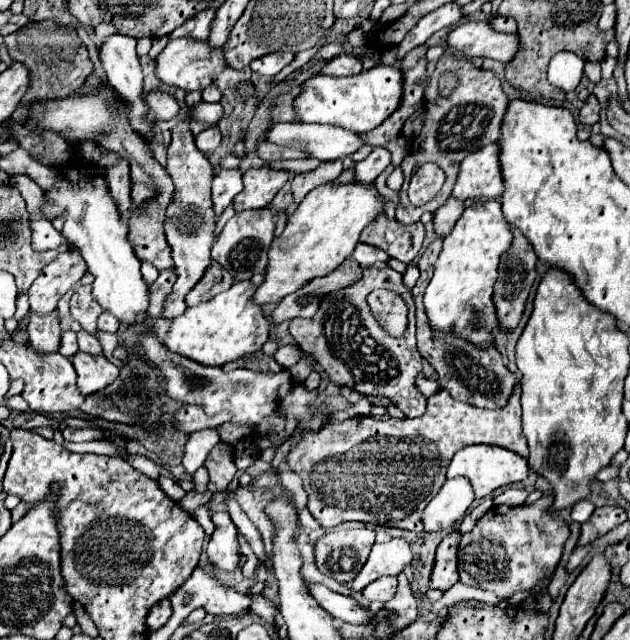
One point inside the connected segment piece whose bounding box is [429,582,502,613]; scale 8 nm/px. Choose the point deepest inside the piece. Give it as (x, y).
(458, 592)

